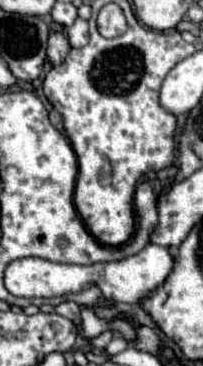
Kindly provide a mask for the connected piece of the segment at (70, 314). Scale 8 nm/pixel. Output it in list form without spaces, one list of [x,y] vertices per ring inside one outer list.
[[[60,303],[58,307],[56,307],[56,313],[58,315],[62,315],[62,317],[68,317],[72,323],[80,323],[80,305],[76,305],[76,303]]]

